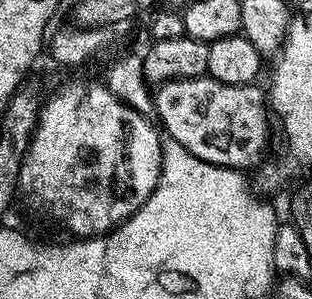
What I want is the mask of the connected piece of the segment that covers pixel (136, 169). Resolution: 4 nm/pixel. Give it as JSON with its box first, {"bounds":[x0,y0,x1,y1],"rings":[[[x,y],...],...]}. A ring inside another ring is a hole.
{"bounds":[17,81,163,239],"rings":[[[101,81],[98,82],[70,82],[67,86],[62,86],[54,95],[45,99],[44,105],[38,116],[38,124],[34,127],[34,134],[30,138],[30,146],[26,150],[26,155],[20,168],[18,177],[17,193],[22,194],[30,201],[30,206],[38,210],[43,206],[46,214],[50,218],[55,218],[66,230],[71,230],[75,239],[96,238],[103,234],[109,234],[110,231],[118,229],[123,222],[130,219],[133,214],[152,196],[152,192],[158,186],[158,177],[162,171],[162,143],[163,139],[158,138],[160,130],[153,121],[146,119],[147,115],[141,110],[134,110],[127,102],[122,102],[114,93]]]}

